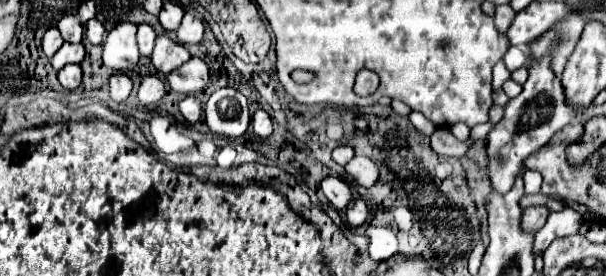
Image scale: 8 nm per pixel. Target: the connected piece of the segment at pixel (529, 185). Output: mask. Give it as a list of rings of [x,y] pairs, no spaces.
[[[526,171],[522,177],[524,177],[524,195],[536,195],[536,193],[540,193],[542,175],[538,175],[536,171]]]

